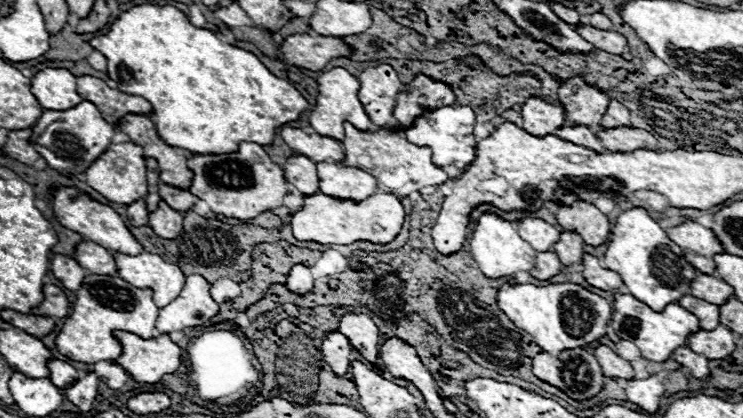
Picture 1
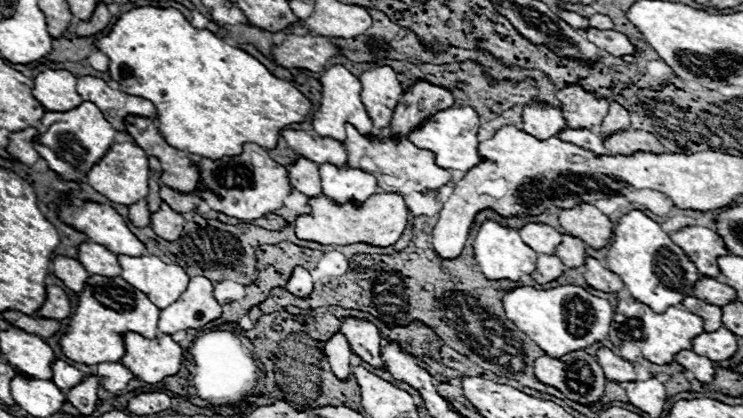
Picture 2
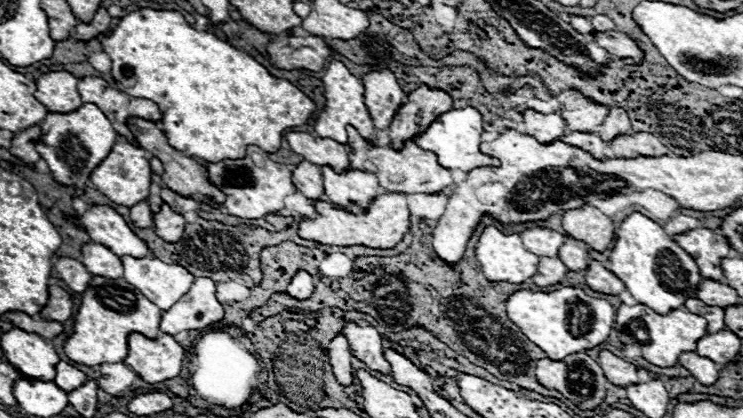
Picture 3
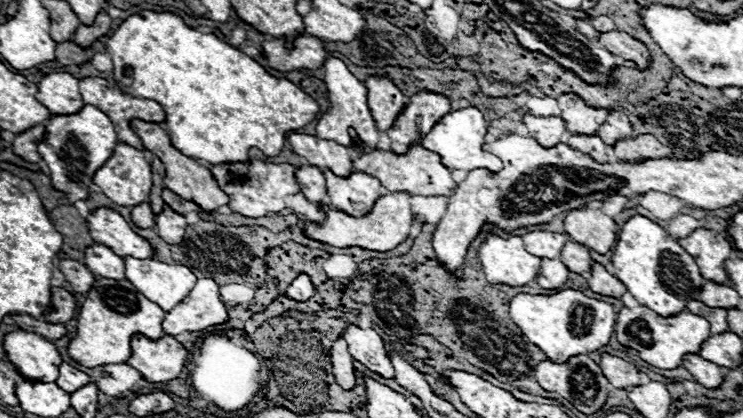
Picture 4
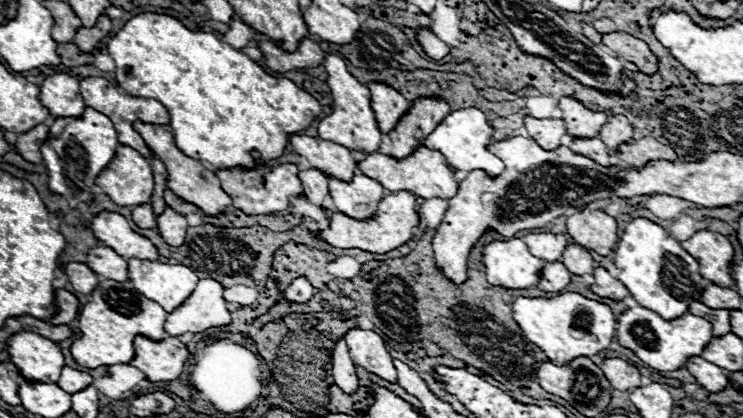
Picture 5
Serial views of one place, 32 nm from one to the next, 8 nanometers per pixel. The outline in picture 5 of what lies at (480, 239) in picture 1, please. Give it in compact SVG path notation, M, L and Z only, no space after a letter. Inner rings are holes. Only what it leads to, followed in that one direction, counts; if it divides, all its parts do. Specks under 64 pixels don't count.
M520 238L492 240L484 246L486 280L504 288L530 288L538 284L542 260L532 256Z

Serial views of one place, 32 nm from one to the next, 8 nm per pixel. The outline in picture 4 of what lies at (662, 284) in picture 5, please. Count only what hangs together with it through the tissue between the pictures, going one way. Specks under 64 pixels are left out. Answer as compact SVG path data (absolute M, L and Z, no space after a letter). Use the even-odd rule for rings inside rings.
M632 216L618 230L618 240L612 250L612 266L628 288L628 292L642 304L662 316L670 316L686 308L688 300L698 300L698 292L706 282L700 276L696 260L672 238L668 232L646 216Z

